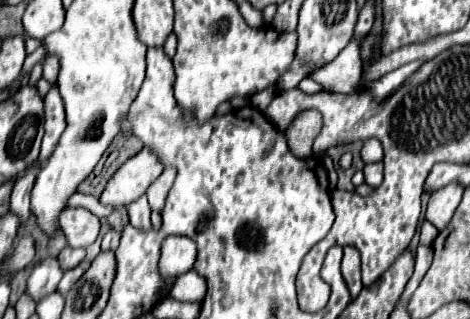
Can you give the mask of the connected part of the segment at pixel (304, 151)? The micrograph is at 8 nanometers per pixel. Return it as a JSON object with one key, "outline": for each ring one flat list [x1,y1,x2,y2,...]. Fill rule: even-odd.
{"outline":[[305,110,291,122,289,130,285,130,285,138,297,158,309,158,311,144,319,132,321,132,321,114,317,110]]}

